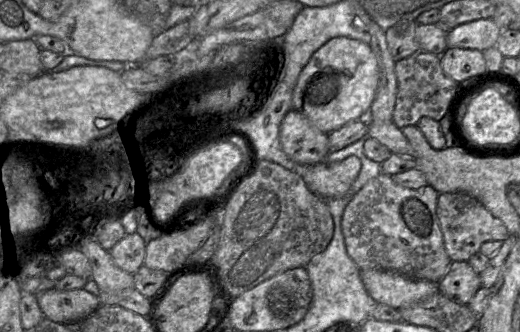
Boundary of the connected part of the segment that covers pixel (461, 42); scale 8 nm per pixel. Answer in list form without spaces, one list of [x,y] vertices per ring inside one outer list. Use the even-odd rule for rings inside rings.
[[[479,19],[448,31],[447,48],[476,49],[484,52],[495,47],[502,30],[493,19]]]

